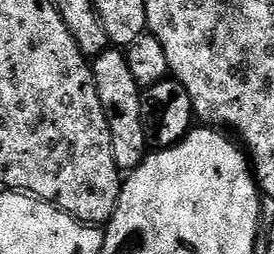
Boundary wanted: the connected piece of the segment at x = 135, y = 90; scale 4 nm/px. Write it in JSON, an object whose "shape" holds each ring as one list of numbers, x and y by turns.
{"shape":[[107,49,93,56,92,66,96,93,100,93,100,105,106,111,106,120,110,123,112,133,112,157,116,157,119,171,129,173,135,171,146,160,148,144,144,137,144,121,142,120,143,88,136,85,132,73,128,70,125,54,118,49]]}

